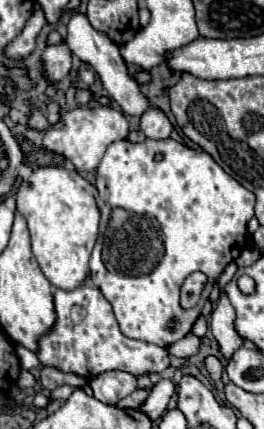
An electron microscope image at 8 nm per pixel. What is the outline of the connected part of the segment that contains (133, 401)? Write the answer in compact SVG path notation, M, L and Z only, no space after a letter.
M138 388L138 390L134 390L130 396L126 396L124 400L120 400L118 406L120 406L120 408L134 408L134 410L138 410L140 404L148 398L148 394L150 394L150 388L148 388L148 390L140 390L140 388Z

